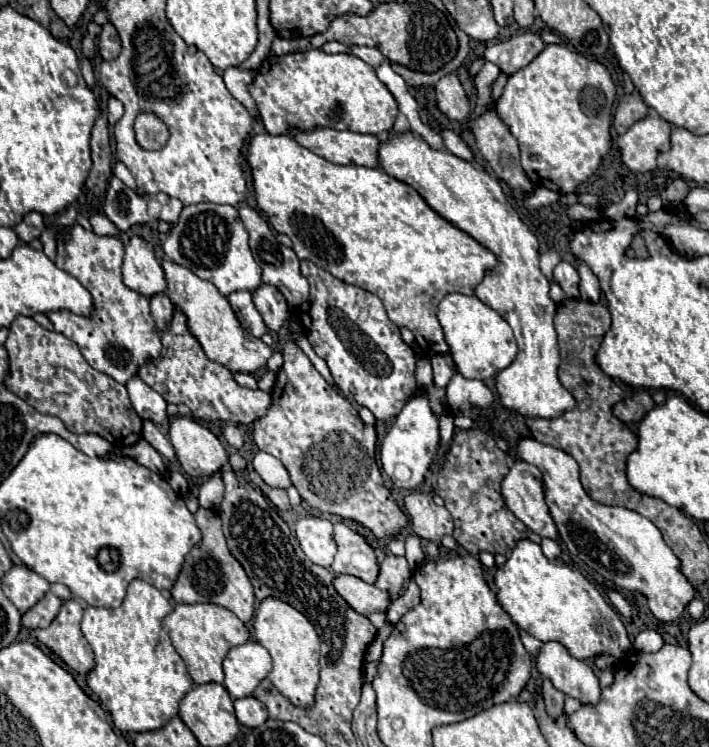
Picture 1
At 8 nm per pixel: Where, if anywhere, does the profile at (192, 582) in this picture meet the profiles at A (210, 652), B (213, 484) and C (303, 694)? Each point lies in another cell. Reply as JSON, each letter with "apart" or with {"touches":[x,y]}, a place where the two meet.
{"A":{"touches":[217,605]},"B":{"touches":[207,507]},"C":{"touches":[254,612]}}

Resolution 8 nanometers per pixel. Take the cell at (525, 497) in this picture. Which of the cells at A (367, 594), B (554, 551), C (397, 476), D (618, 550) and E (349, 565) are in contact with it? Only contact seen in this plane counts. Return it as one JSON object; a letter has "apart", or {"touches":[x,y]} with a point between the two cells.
{"A":"apart","B":{"touches":[551,538]},"C":"apart","D":{"touches":[544,494]},"E":"apart"}

